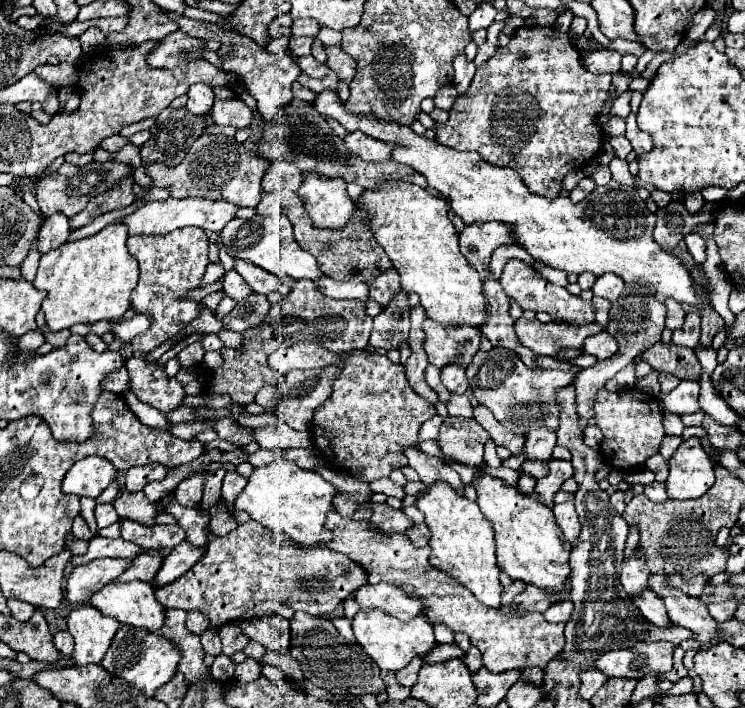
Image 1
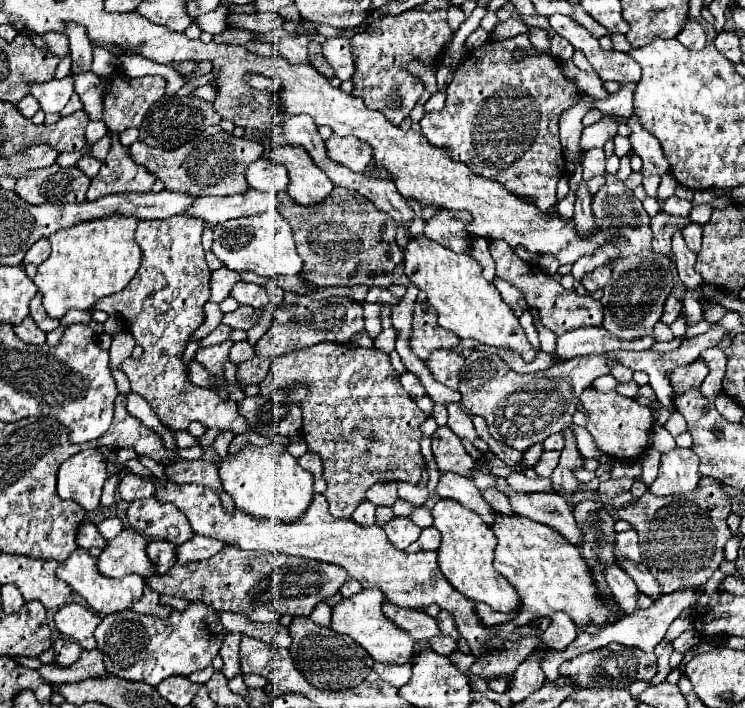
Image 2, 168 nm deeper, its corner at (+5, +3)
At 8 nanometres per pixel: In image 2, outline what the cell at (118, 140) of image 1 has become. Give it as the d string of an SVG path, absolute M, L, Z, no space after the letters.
M91 121L87 127L85 127L85 137L87 137L87 143L95 143L99 141L103 135L107 135L107 127L103 121Z

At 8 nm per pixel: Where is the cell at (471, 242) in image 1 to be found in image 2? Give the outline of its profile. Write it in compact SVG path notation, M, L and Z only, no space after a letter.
M441 211L425 221L425 237L437 241L455 253L468 253L470 238L465 231L469 215L465 211Z

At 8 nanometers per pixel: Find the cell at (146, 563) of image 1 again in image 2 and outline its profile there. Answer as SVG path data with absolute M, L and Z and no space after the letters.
M151 541L147 547L147 553L151 561L157 567L157 575L167 573L175 565L175 543L169 541Z

